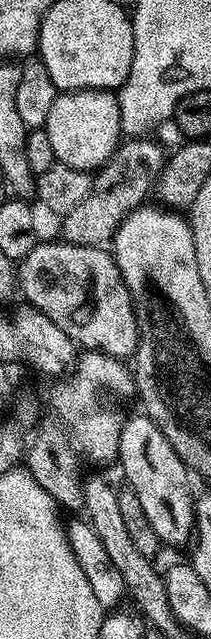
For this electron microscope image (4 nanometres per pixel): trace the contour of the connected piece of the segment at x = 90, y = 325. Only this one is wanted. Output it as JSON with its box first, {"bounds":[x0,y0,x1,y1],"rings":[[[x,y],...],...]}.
{"bounds":[18,241,138,361],"rings":[[[65,241],[58,243],[37,242],[33,251],[19,260],[18,287],[24,291],[27,302],[41,311],[76,345],[84,349],[99,349],[105,355],[113,356],[121,361],[135,356],[138,342],[136,325],[136,309],[132,302],[132,294],[124,284],[122,273],[118,269],[115,258],[106,253],[103,246],[81,247]]]}

